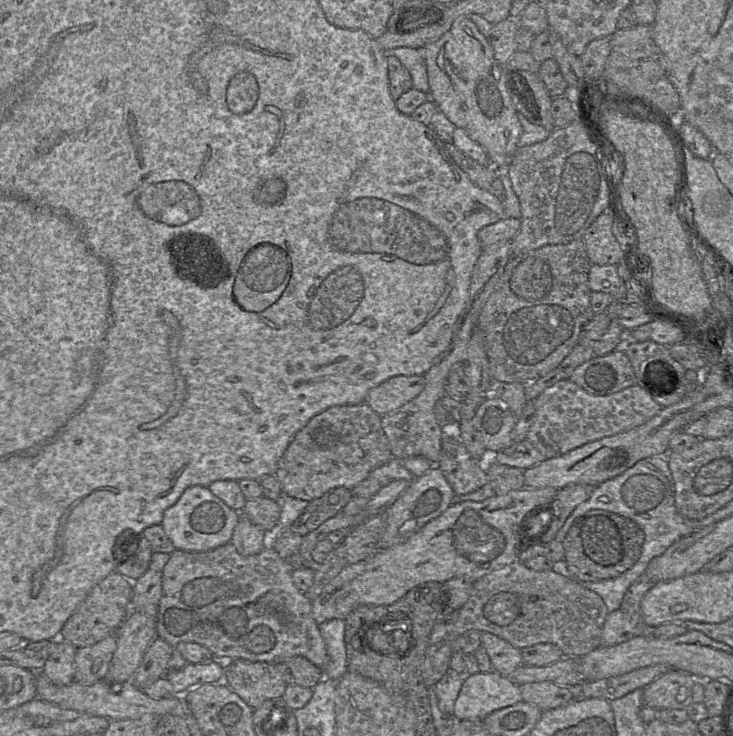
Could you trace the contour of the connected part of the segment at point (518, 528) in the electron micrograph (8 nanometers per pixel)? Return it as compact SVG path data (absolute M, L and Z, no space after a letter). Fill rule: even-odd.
M553 487L527 488L510 491L506 494L491 494L481 502L465 501L450 505L442 514L425 524L407 541L385 550L379 550L372 556L353 564L347 564L343 570L311 601L312 615L319 625L331 619L344 620L360 605L386 606L397 602L409 590L425 582L444 583L452 578L463 578L475 582L493 570L518 561L520 548L532 545L533 539L524 541L521 537L526 517L529 523L536 523L536 528L527 532L527 538L535 536L534 544L541 542L546 529L548 506L557 495L559 489Z

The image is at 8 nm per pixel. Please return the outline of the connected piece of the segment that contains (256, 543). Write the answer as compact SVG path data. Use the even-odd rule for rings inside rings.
M240 514L230 542L241 555L255 555L264 548L272 548L272 538L266 532L252 523L246 516Z

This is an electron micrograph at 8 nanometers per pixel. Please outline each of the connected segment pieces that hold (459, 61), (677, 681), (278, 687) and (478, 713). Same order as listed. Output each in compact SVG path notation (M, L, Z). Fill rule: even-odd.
M459 17L457 18L451 28L444 33L438 40L427 44L424 46L425 50L425 60L427 66L427 75L429 83L429 95L430 99L435 102L442 113L452 122L457 128L463 129L466 134L476 143L478 143L487 153L492 166L498 171L503 171L506 169L510 162L512 155L518 148L518 140L522 134L522 126L517 116L517 111L513 105L511 94L510 94L510 83L509 75L506 65L500 64L494 56L494 50L489 42L489 40L479 31L477 26L469 19L469 17Z
M670 670L643 688L643 705L657 710L687 709L693 703L696 681L687 673Z
M243 659L224 662L224 677L222 682L253 709L258 708L266 700L282 698L288 686L273 663L251 662Z
M478 672L466 677L455 701L452 715L458 720L483 719L495 710L512 706L521 701L519 686L507 677L497 672Z

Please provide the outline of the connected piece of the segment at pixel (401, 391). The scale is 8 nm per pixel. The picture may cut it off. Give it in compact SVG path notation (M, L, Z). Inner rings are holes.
M423 375L394 376L372 388L365 403L380 416L391 413L420 394L425 385Z

